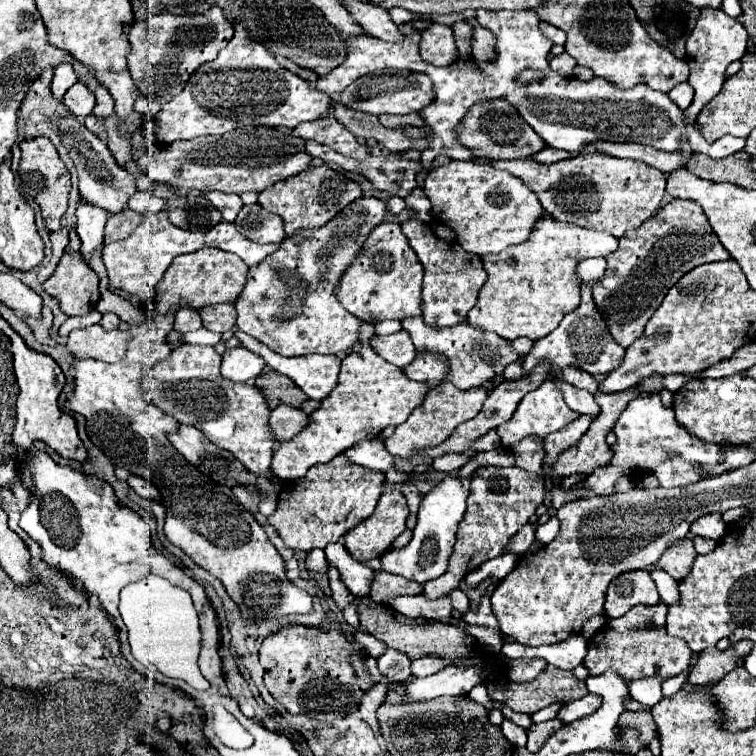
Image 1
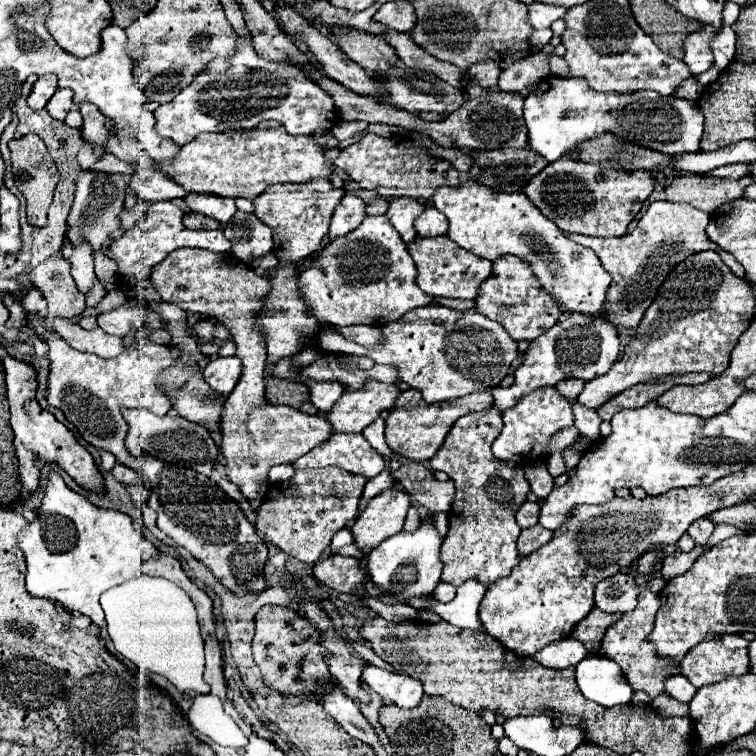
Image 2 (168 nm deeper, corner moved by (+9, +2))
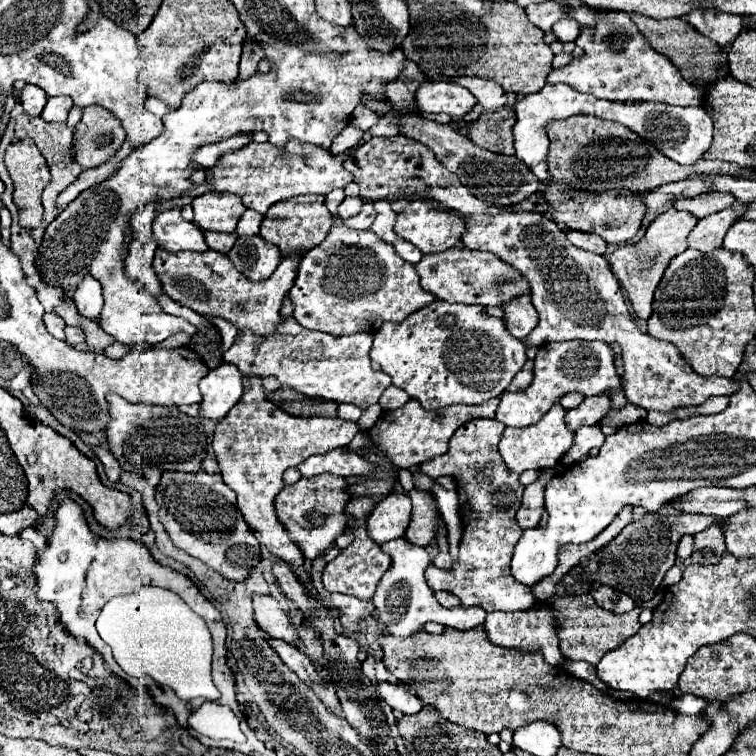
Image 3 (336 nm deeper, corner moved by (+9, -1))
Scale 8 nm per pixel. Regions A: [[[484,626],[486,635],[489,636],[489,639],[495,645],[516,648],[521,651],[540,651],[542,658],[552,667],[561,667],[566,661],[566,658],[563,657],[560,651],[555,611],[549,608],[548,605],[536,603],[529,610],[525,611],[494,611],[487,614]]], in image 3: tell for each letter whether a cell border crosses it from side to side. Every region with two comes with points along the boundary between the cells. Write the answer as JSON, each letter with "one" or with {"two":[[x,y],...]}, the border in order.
{"A":"one"}

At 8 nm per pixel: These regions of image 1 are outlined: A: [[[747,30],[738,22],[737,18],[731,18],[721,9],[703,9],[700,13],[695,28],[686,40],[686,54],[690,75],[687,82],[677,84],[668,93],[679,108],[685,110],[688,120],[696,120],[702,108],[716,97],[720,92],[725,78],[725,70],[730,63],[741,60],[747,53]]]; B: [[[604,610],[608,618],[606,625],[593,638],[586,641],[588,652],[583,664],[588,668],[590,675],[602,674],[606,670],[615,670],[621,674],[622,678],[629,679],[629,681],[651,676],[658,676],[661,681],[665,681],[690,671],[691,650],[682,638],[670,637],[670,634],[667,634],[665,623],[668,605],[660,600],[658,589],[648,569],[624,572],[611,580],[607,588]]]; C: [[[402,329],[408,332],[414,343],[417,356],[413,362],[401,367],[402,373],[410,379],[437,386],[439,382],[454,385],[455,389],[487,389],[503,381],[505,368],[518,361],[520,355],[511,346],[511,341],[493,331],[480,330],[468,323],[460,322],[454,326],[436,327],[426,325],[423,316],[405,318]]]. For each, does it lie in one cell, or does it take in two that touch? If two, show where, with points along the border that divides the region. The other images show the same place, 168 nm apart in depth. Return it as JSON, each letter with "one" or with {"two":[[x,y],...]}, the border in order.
{"A":{"two":[[687,81],[694,90],[694,94],[691,103],[684,109]]},"B":{"two":[[660,601],[651,605],[637,603],[621,615],[608,618]]},"C":{"two":[[417,354],[428,352],[432,355],[440,356],[446,362],[446,373],[440,381]]}}

